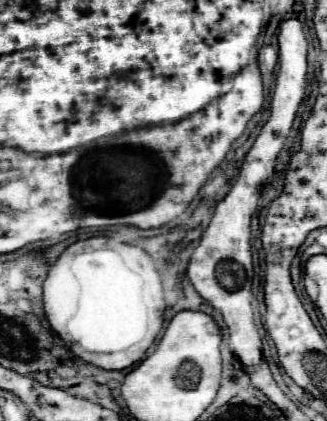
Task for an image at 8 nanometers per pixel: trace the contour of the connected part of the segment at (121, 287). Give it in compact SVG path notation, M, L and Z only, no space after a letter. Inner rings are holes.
M108 237L78 241L58 257L44 281L44 311L52 329L68 343L66 346L76 357L108 371L122 371L142 361L146 349L163 335L169 322L166 321L164 279L152 257L140 247L118 243Z

